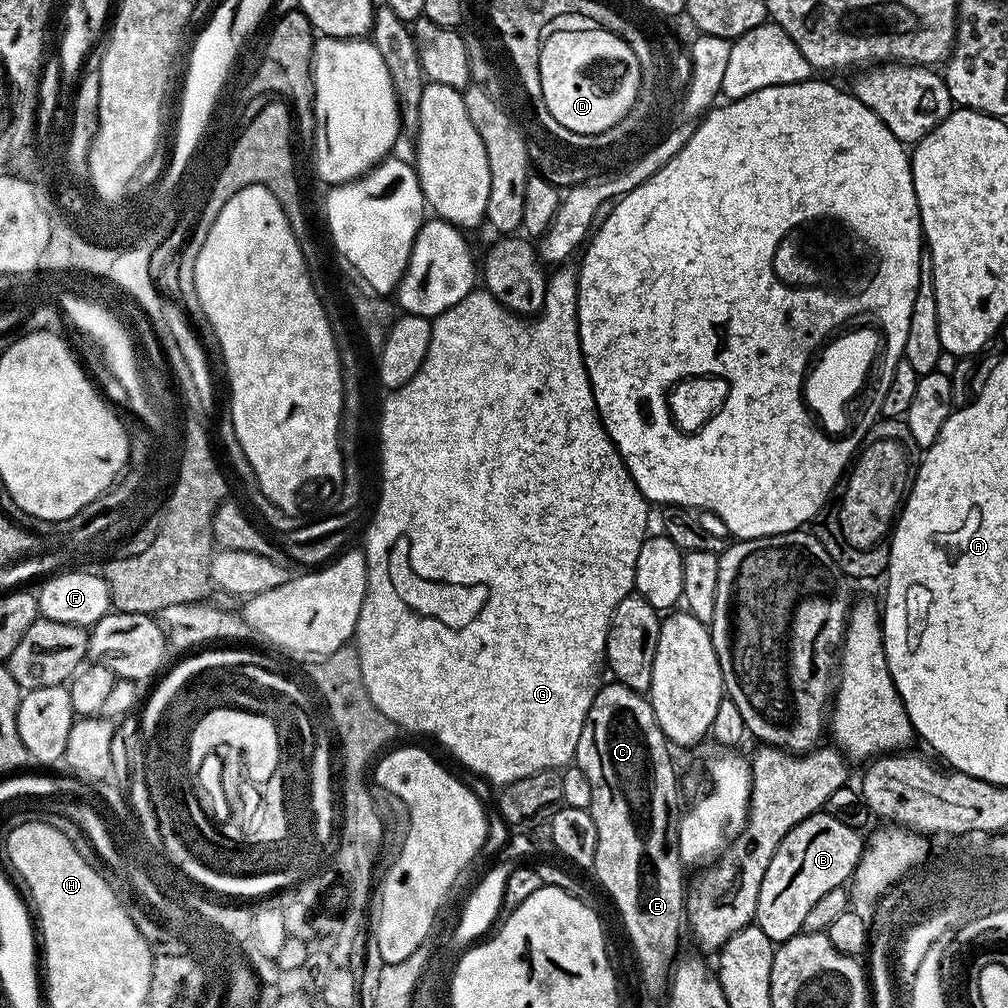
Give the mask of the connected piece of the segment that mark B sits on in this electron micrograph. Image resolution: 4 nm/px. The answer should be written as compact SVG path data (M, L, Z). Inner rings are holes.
M817 814L808 816L802 822L798 822L798 826L794 826L790 830L790 834L786 834L786 838L782 838L782 842L778 846L778 850L774 850L774 858L770 858L770 866L766 866L766 878L762 878L762 890L758 890L758 906L756 907L756 918L754 923L762 930L762 934L766 934L766 938L770 938L774 942L783 942L789 940L791 936L797 935L803 929L806 922L806 914L814 906L814 902L818 902L818 898L822 898L822 894L826 894L826 890L834 890L841 886L847 885L852 879L852 873L855 872L857 866L866 852L865 837L860 837L861 833L857 829L846 826L846 822L842 822L836 815Z

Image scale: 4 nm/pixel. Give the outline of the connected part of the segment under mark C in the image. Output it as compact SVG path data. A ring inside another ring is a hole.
M616 680L611 683L601 685L596 691L578 738L574 764L590 779L589 812L598 833L592 874L614 900L619 916L623 912L636 912L636 882L644 878L644 860L652 850L652 830L639 817L654 812L654 790L648 790L645 781L652 778L652 744L648 744L648 732L644 732L640 724L648 724L656 715L651 701L643 693L630 690Z

